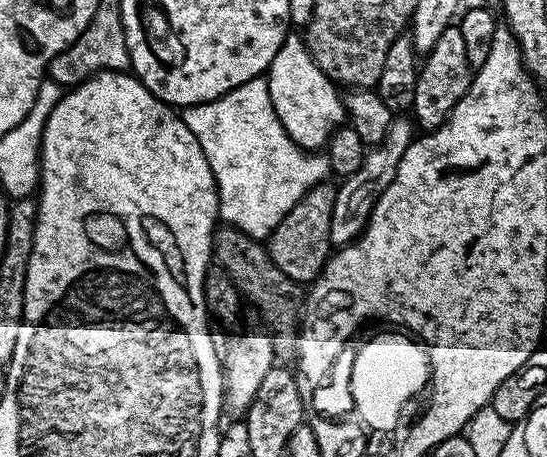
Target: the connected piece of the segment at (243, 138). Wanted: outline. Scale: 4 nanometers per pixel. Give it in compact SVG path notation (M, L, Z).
M265 75L244 82L244 86L236 86L215 100L203 104L192 104L183 107L180 112L182 121L192 130L196 142L200 142L200 150L204 150L204 158L208 158L208 166L214 175L218 187L218 214L223 225L240 230L256 241L262 242L270 237L280 226L280 222L317 184L327 183L331 179L329 158L318 150L307 150L292 142L272 106L272 98L268 90Z

